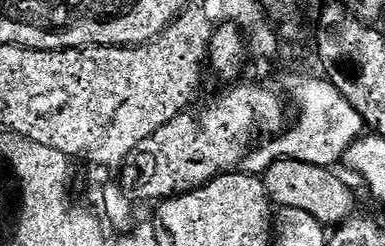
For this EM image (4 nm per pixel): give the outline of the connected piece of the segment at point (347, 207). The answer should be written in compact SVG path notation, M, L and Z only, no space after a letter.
M274 160L263 173L265 189L269 191L270 201L281 208L303 210L326 226L337 226L354 215L353 192L320 162L302 160Z

